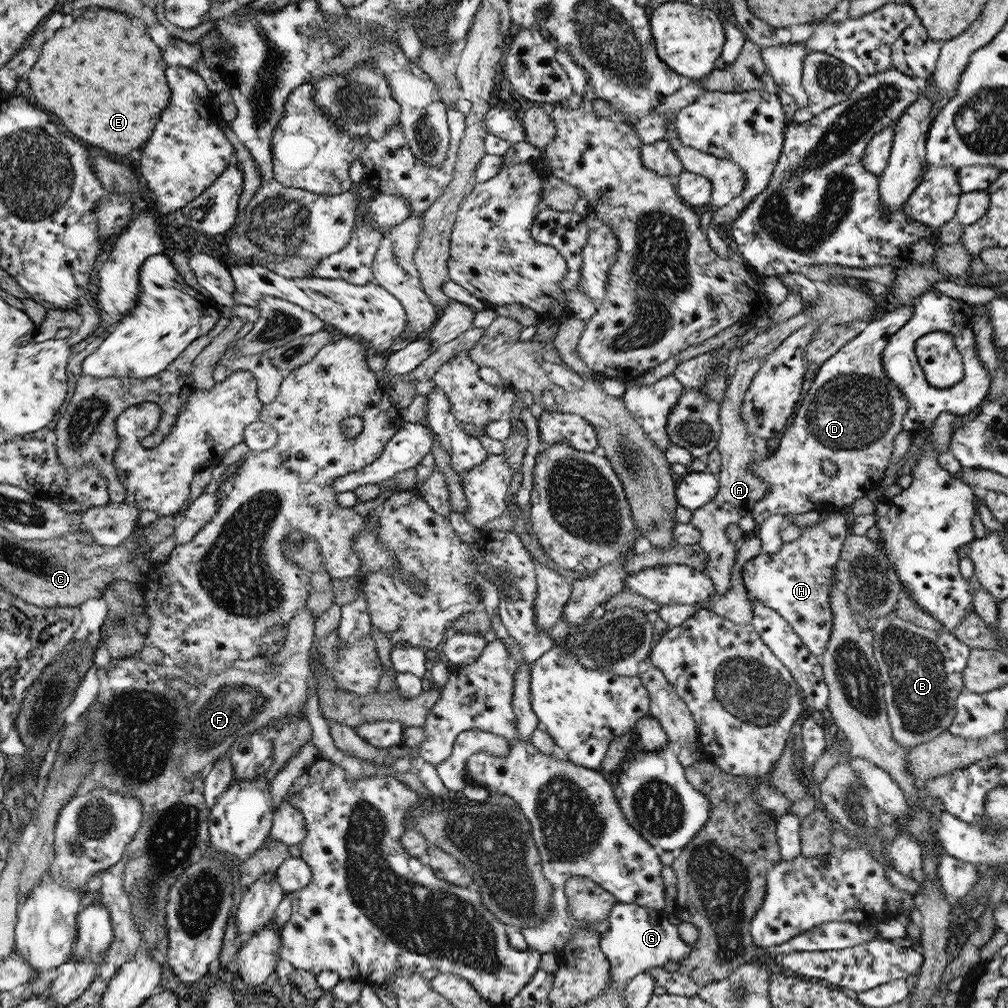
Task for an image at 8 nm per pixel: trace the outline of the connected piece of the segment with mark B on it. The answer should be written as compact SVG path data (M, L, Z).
M884 616L870 620L872 627L868 637L878 668L885 684L885 704L894 740L911 749L939 736L951 726L955 716L955 703L963 686L963 670L966 668L970 649L948 630L926 630L902 620L902 617Z

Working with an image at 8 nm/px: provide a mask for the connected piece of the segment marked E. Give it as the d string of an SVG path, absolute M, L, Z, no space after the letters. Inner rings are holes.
M89 8L84 14L79 13L75 16L74 24L69 27L62 27L58 33L54 34L51 40L46 40L42 46L42 53L37 58L37 61L32 66L30 74L28 75L29 82L29 96L31 101L37 106L42 106L46 112L52 112L54 116L58 114L58 120L74 134L74 136L80 136L82 140L86 140L88 144L92 146L98 146L110 154L118 154L118 156L129 156L132 150L138 150L152 134L156 122L160 120L160 114L166 111L166 108L170 107L170 92L172 88L168 88L169 82L166 82L166 76L164 76L164 70L166 70L166 64L162 60L162 54L160 54L160 48L152 42L150 34L146 28L136 28L131 20L127 19L118 12L112 12L114 9L103 8Z

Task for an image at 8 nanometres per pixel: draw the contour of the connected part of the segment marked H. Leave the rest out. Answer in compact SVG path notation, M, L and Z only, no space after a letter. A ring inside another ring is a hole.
M849 508L825 513L826 517L818 521L818 525L804 527L798 539L783 543L776 554L760 552L746 562L741 575L749 602L760 599L778 612L816 657L824 653L832 632L834 615L830 607L830 588L834 584L840 550L850 535L852 518Z

